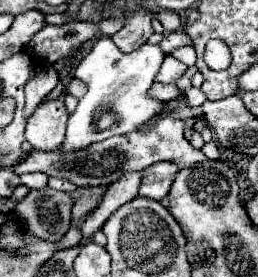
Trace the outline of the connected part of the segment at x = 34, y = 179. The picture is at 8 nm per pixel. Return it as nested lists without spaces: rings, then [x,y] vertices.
[[[33,172],[33,174],[21,174],[22,184],[27,186],[29,189],[41,189],[47,186],[49,176],[43,174],[43,172]]]

